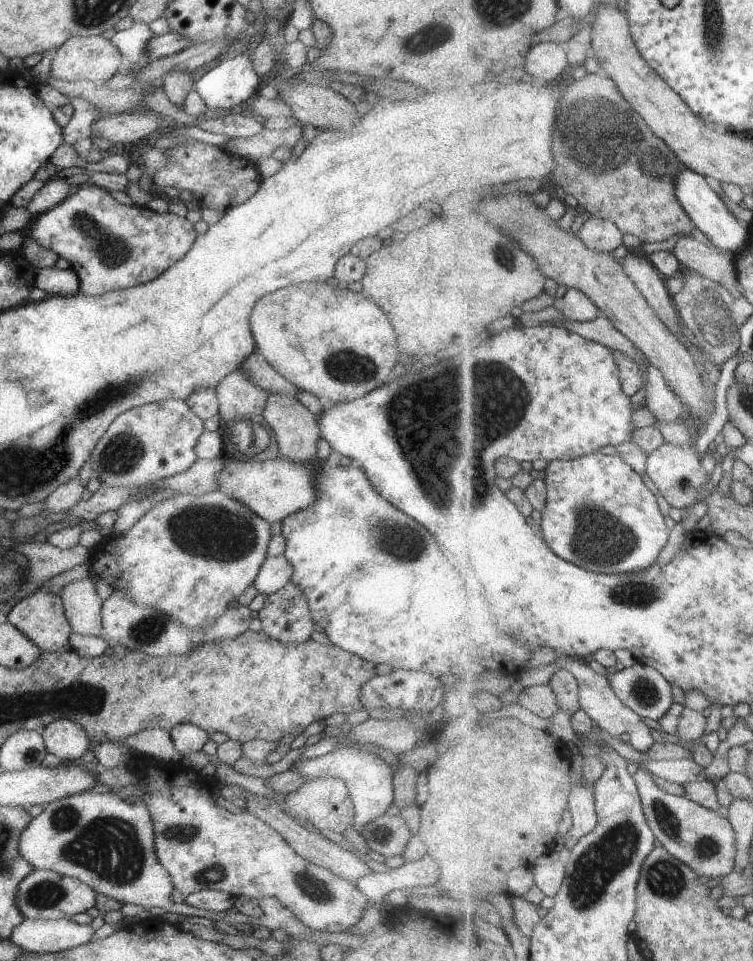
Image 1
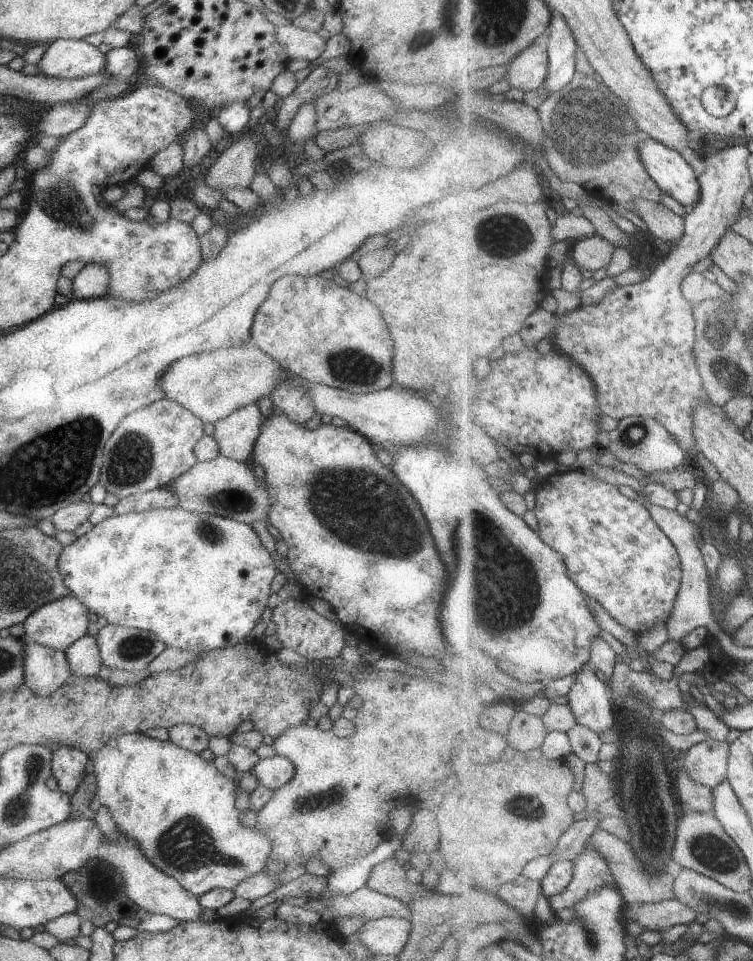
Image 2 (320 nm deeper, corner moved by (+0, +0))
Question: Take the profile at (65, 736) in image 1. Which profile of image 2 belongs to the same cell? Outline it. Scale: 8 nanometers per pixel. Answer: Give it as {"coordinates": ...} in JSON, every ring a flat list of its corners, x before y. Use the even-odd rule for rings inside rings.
{"coordinates":[[57,747,50,758,50,774,61,792,72,795,84,779,83,768,88,755,73,747]]}

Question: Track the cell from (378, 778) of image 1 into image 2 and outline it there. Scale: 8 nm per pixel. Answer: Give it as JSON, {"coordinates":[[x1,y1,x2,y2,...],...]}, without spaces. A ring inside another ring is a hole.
{"coordinates":[[273,755,259,759,251,768,250,773,263,788,274,791,281,788,292,776,294,768,287,758]]}

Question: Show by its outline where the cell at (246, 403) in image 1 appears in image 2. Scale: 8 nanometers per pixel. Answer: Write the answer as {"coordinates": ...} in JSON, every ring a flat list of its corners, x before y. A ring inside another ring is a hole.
{"coordinates":[[255,403,238,408,212,425,212,437,218,444,219,455,237,462,245,462,253,450,253,443,263,420]]}

